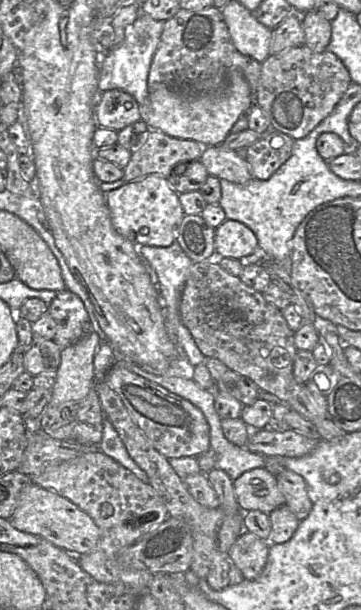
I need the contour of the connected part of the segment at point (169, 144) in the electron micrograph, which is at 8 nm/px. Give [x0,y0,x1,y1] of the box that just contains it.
[123,129,204,183]

